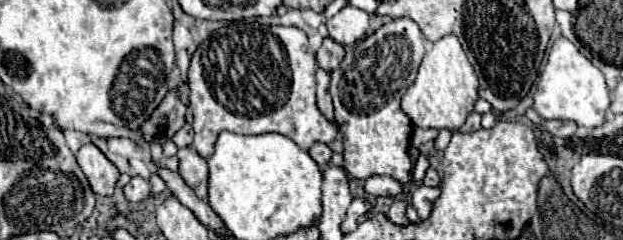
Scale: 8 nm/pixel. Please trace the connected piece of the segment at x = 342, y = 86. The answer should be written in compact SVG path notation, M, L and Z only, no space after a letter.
M393 19L373 35L353 45L341 65L331 71L331 97L335 119L345 137L345 169L357 179L391 175L399 183L411 181L411 159L407 155L413 123L401 111L401 97L415 81L417 67L425 55L425 37L415 21Z

